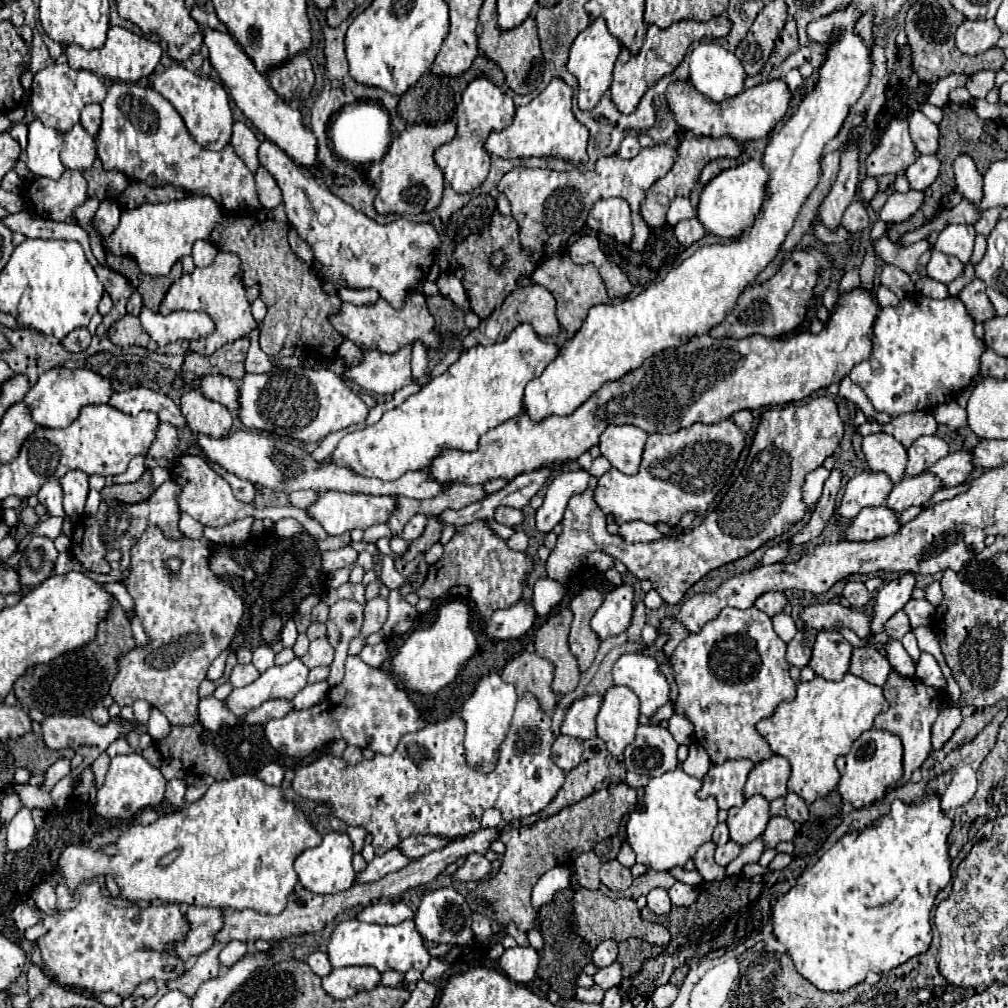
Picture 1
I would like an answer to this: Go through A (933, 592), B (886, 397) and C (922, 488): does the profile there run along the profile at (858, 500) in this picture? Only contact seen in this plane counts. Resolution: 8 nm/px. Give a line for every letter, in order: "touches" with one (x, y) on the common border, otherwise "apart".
A: apart
B: apart
C: touches (889, 493)

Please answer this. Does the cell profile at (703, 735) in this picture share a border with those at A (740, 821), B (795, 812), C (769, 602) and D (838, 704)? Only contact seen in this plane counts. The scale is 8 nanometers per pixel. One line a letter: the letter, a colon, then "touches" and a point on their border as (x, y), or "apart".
A: apart
B: apart
C: touches (761, 611)
D: touches (771, 715)

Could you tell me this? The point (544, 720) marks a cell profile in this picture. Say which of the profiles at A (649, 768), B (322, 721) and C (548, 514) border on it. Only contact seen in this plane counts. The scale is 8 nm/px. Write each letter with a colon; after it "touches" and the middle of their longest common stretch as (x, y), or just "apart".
A: apart
B: touches (399, 740)
C: apart

